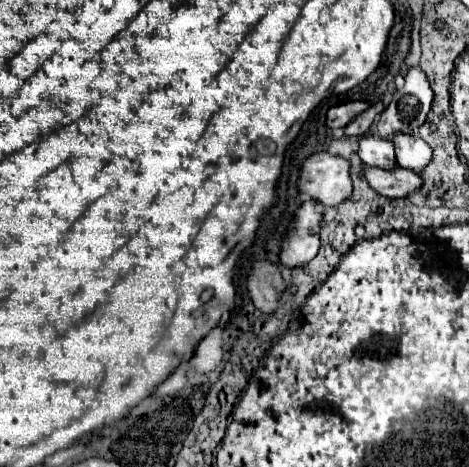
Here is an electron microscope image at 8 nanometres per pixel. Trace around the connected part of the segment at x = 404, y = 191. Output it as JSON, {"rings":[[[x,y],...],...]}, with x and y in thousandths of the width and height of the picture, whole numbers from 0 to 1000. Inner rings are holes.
{"rings":[[[772,355],[772,377],[780,381],[793,407],[802,407],[810,420],[823,420],[823,424],[861,424],[878,407],[891,407],[900,394],[891,368],[866,364],[853,355],[836,364]]]}

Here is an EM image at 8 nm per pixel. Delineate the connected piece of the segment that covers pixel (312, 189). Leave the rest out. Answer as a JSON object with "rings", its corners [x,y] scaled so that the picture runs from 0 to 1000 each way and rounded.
{"rings":[[[674,325],[674,330],[657,334],[644,347],[640,377],[631,385],[631,403],[635,403],[640,415],[661,420],[665,428],[674,428],[678,437],[687,437],[691,445],[716,441],[716,437],[733,433],[733,424],[742,424],[742,415],[751,411],[751,390],[746,390],[742,364],[746,364],[746,347],[738,338],[708,334],[699,325]]]}

